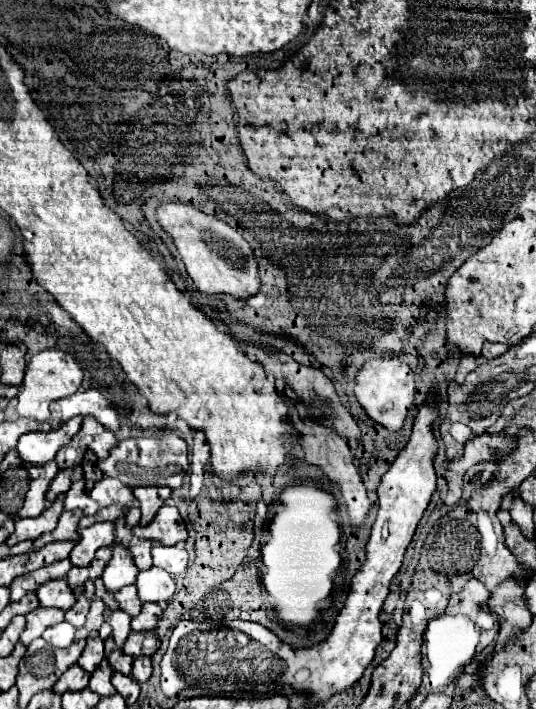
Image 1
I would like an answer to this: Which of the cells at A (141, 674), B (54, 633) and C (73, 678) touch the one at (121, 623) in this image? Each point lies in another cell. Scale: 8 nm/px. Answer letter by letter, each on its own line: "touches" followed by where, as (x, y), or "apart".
A: apart
B: apart
C: apart

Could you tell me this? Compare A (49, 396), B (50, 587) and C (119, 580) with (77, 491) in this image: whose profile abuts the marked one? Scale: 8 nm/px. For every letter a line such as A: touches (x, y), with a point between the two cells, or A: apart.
A: apart
B: apart
C: apart

